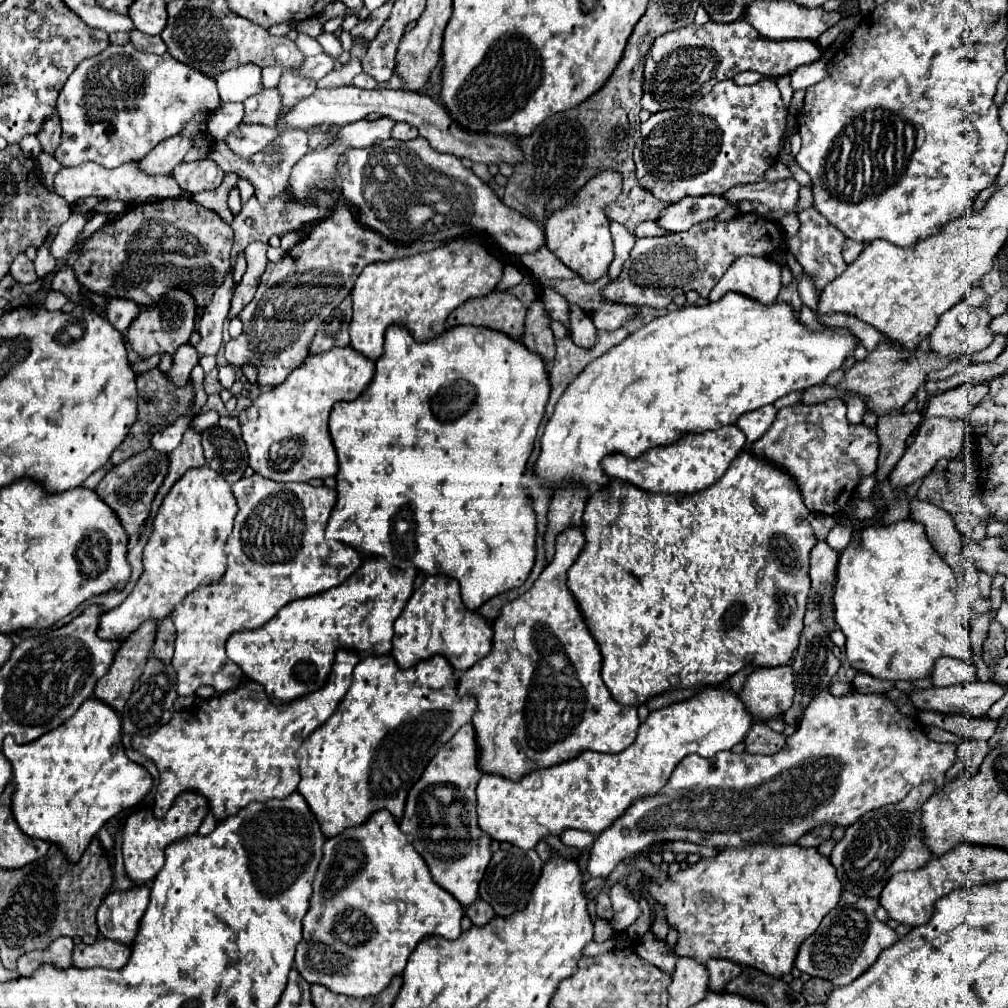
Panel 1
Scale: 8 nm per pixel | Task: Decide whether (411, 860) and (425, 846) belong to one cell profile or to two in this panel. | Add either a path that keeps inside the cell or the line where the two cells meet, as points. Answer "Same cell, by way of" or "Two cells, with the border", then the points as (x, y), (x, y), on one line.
Two cells, with the border (399, 821), (400, 830), (413, 836), (412, 844), (416, 852), (422, 856), (430, 869), (432, 878), (441, 887)

